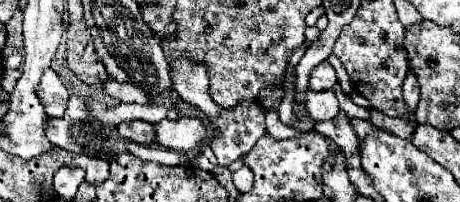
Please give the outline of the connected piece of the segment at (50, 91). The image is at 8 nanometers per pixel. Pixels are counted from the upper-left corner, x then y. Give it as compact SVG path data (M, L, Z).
M52 68L44 72L38 94L40 94L40 100L42 100L46 114L50 118L62 118L64 116L66 104L68 104L68 90Z

